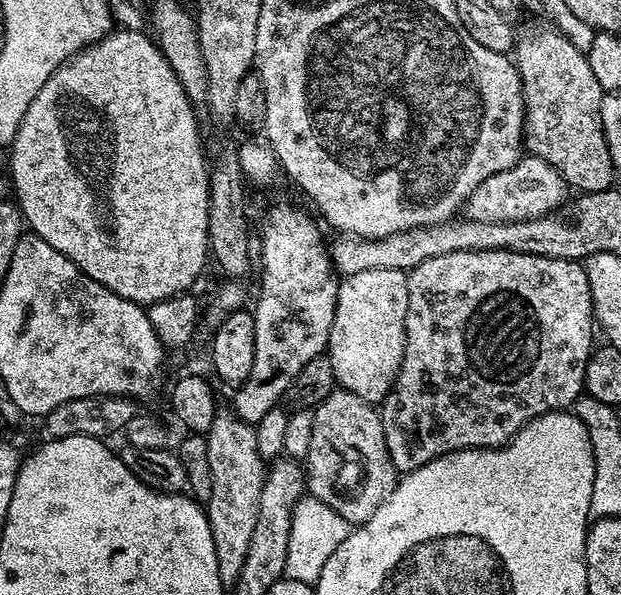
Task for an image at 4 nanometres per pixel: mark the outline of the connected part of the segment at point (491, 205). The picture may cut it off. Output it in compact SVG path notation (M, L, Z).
M522 156L515 167L507 167L507 171L499 171L485 179L465 201L464 216L471 221L487 223L519 223L531 221L553 213L566 204L571 197L571 186L563 175L551 163L542 157Z

